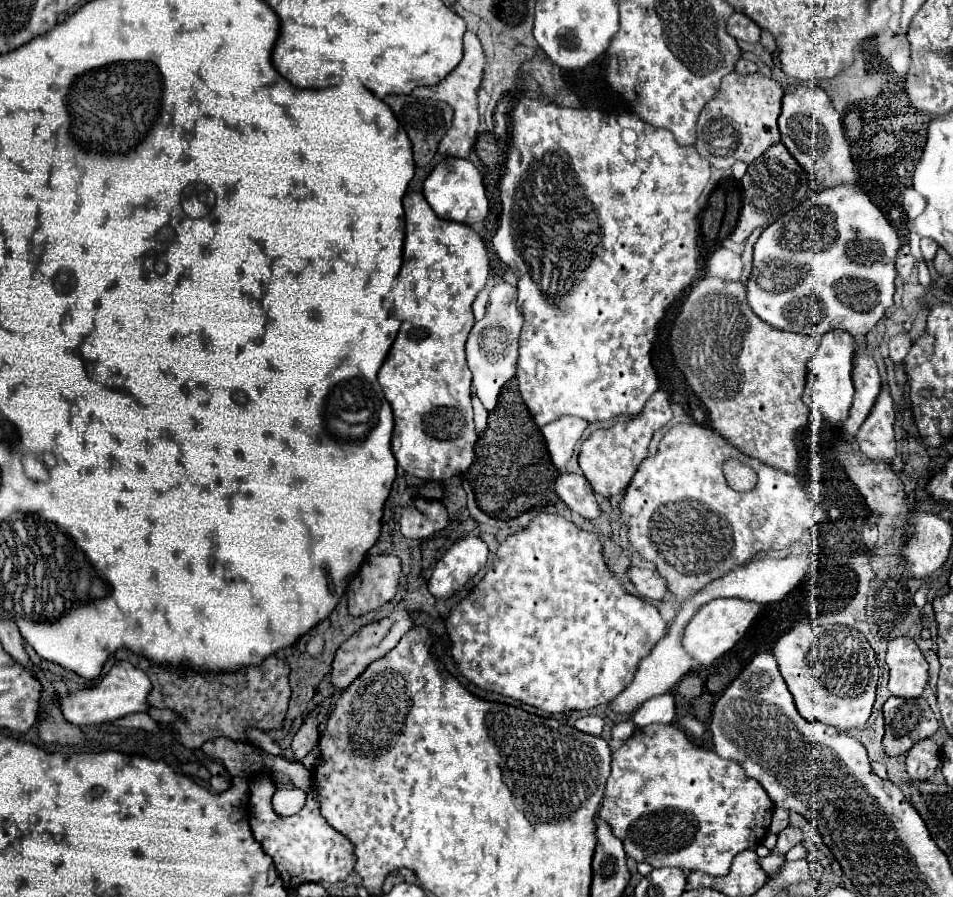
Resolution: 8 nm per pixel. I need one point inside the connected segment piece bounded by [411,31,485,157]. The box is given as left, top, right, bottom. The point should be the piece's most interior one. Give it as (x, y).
(460, 88)

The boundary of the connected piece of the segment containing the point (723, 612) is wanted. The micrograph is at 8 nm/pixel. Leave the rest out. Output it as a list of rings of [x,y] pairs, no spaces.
[[[713,599],[711,603],[705,603],[693,619],[687,623],[683,633],[683,647],[699,665],[711,665],[715,659],[719,659],[723,653],[727,653],[749,629],[757,613],[761,611],[761,605],[753,601],[743,599]]]

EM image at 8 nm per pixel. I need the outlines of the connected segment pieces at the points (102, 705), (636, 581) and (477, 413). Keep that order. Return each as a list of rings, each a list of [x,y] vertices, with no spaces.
[[[121,661],[119,665],[113,665],[113,669],[99,681],[95,689],[85,689],[85,691],[77,691],[61,697],[61,711],[63,711],[63,717],[75,725],[111,723],[131,713],[145,713],[149,709],[149,703],[147,703],[149,691],[151,691],[151,681],[147,679],[147,675],[141,669],[133,667],[131,663]]]
[[[629,567],[629,579],[639,591],[641,597],[651,601],[661,601],[667,593],[665,581],[661,575],[657,575],[655,569],[643,569],[643,567]]]
[[[473,397],[473,417],[475,417],[475,423],[477,423],[477,433],[479,435],[487,427],[487,415],[489,415],[489,411],[485,409],[485,405],[477,397]]]

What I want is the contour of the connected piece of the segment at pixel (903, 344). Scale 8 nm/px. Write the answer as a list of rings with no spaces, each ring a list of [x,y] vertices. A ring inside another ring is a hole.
[[[907,334],[897,335],[890,339],[888,343],[889,358],[894,363],[901,363],[912,345]]]

